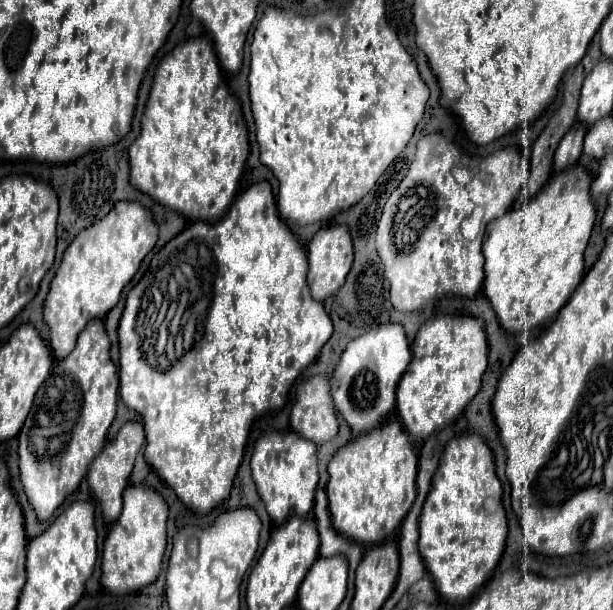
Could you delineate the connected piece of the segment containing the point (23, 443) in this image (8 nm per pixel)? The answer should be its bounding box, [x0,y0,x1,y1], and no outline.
[18,320,118,522]

